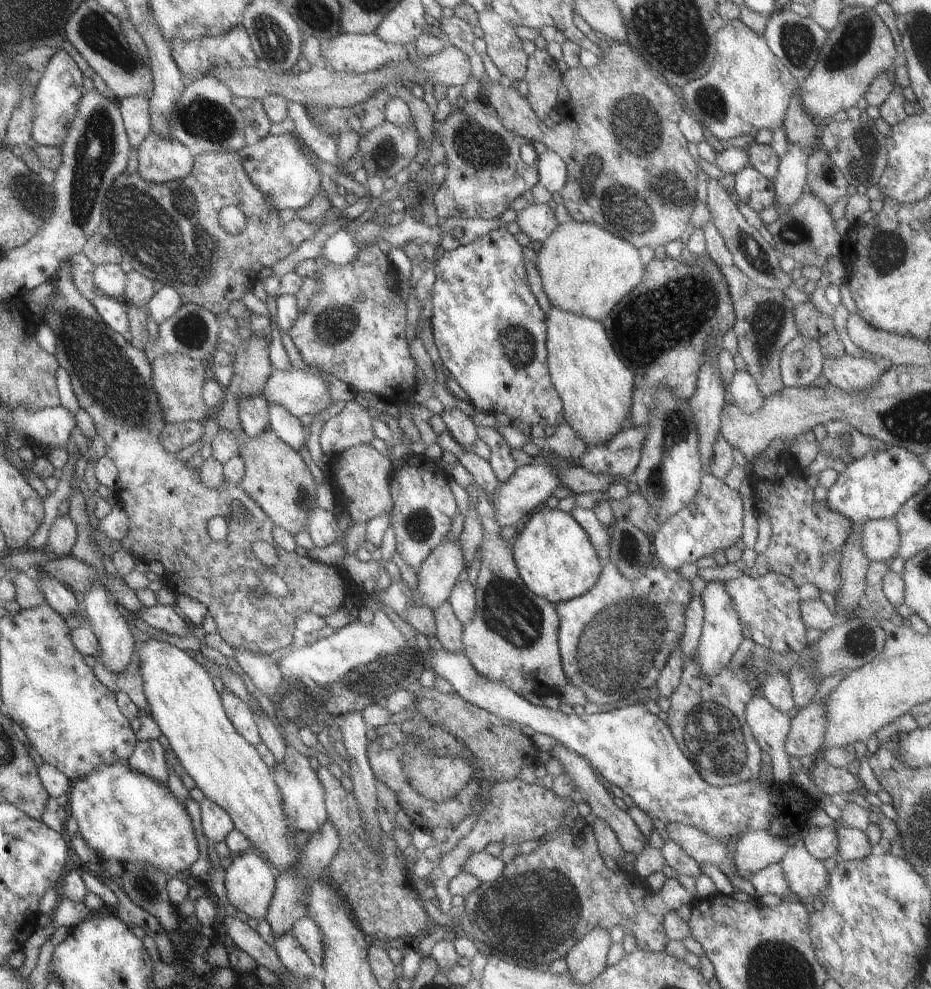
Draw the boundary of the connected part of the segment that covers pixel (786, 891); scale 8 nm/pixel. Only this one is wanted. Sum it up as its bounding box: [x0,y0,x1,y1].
[748,863,795,899]

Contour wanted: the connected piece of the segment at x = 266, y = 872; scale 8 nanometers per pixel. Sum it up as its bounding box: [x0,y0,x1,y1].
[224,849,275,921]

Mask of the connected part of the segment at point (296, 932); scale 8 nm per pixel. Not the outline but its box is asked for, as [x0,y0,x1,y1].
[290,915,323,965]

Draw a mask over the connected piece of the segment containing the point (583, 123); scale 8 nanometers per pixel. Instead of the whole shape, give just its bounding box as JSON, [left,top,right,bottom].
[477,39,697,250]

